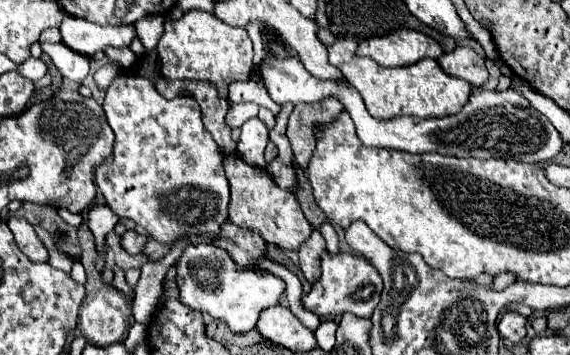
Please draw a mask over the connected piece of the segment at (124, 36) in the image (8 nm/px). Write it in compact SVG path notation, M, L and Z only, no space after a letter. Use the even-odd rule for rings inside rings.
M67 17L65 23L59 27L63 43L81 53L81 55L93 55L105 47L129 47L135 39L133 25L123 27L99 27L95 23L89 23L81 17Z

